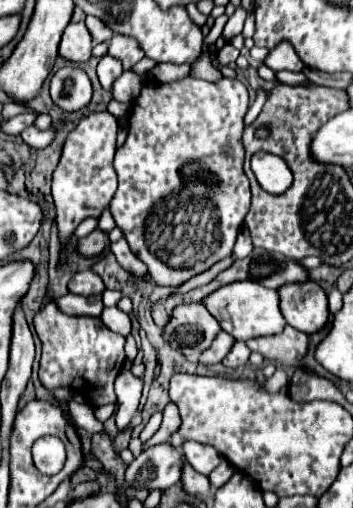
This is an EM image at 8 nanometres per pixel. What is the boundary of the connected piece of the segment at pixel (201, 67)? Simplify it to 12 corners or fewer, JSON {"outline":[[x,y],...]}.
{"outline":[[201,57],[191,71],[193,77],[219,81],[219,69],[207,65],[207,57]]}

